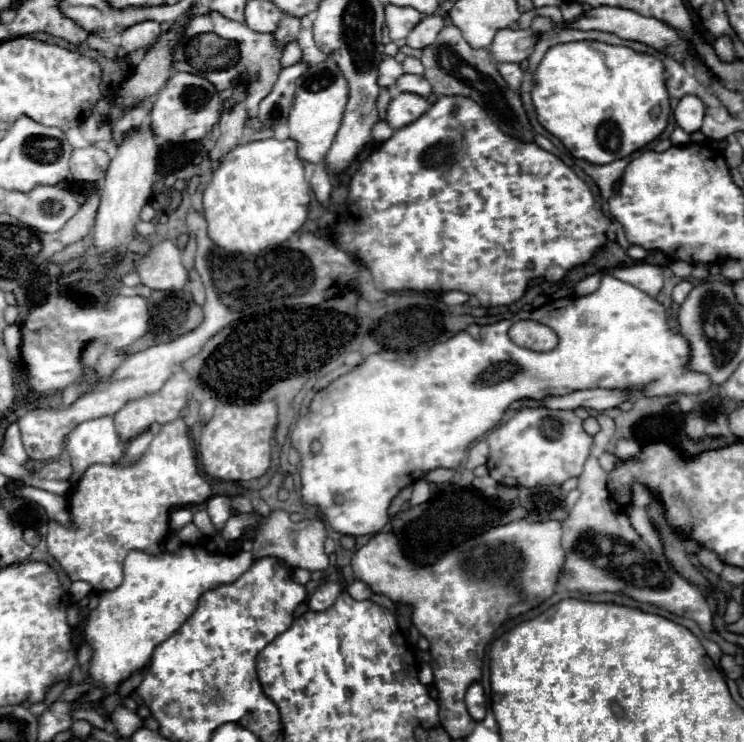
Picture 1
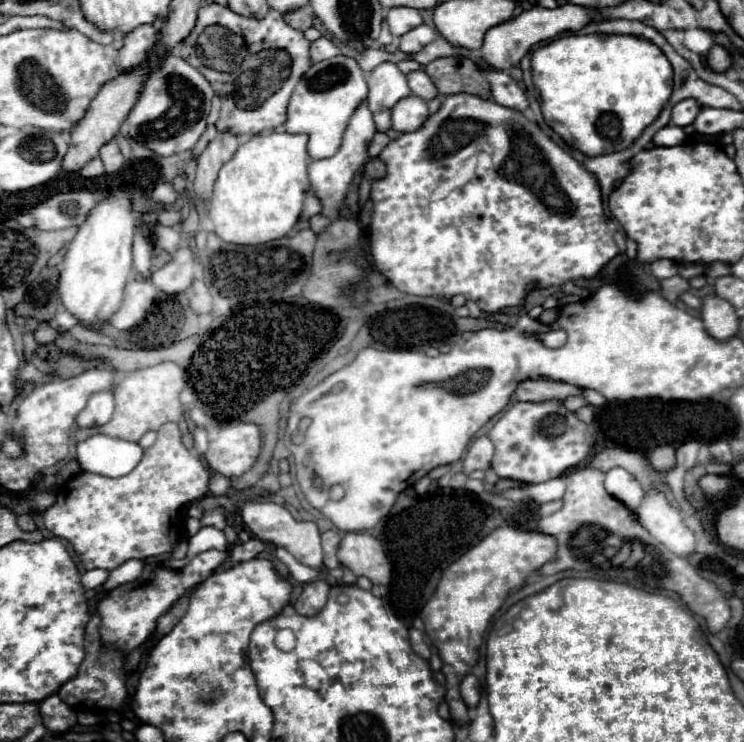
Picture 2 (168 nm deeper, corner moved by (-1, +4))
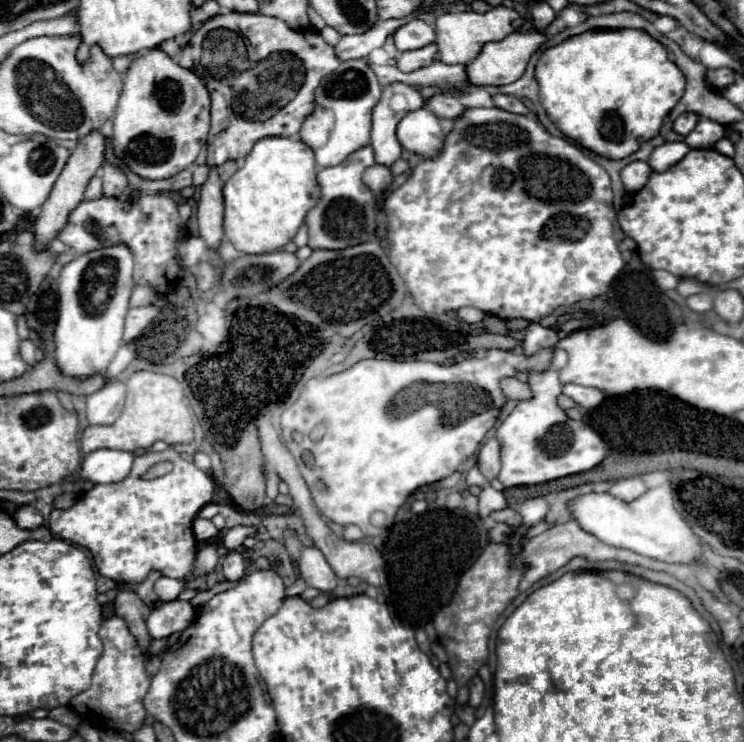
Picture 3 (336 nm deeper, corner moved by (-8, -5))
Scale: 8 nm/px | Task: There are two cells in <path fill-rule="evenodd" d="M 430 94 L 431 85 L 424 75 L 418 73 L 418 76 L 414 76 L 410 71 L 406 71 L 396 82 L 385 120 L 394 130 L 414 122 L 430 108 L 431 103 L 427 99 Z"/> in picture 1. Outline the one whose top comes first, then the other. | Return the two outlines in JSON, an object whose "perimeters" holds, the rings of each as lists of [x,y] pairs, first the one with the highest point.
{"perimeters":[[[[406,71],[402,76],[399,76],[395,92],[411,92],[411,94],[418,94],[418,96],[428,98],[431,94],[431,85],[421,73],[414,76],[414,74],[410,74],[410,71]]],[[[394,92],[385,114],[385,120],[392,129],[396,130],[420,118],[430,106],[431,103],[427,97],[411,94],[411,92]]]]}

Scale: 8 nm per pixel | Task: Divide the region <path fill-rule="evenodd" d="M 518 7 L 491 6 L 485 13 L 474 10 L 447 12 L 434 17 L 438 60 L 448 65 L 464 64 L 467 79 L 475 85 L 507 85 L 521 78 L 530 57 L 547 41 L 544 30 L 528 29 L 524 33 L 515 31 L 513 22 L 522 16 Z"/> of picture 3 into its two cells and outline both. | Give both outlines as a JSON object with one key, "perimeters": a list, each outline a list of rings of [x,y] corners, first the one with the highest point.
{"perimeters":[[[[491,6],[491,9],[485,13],[478,13],[474,10],[466,10],[461,12],[447,12],[439,17],[434,17],[436,32],[436,45],[438,45],[438,60],[448,65],[464,64],[468,65],[478,54],[482,52],[486,43],[493,41],[502,41],[504,37],[515,32],[513,22],[522,16],[518,13],[518,7],[509,8],[500,6]]],[[[536,28],[528,29],[524,33],[515,31],[504,37],[502,41],[486,43],[482,52],[478,54],[478,57],[468,65],[465,65],[467,79],[477,86],[507,85],[508,83],[517,81],[518,78],[523,76],[528,62],[530,62],[530,57],[547,41],[547,36],[544,32],[544,30]]]]}

